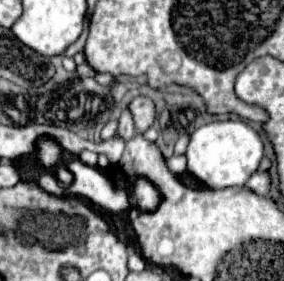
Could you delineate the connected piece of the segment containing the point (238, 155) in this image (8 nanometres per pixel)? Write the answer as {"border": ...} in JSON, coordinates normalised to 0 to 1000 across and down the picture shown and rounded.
{"border":[[[782,427],[704,448],[669,477],[669,505],[655,527],[662,612],[718,648],[746,676],[859,662],[866,641],[901,612],[930,548],[930,512],[915,484],[873,441],[845,427]]]}

